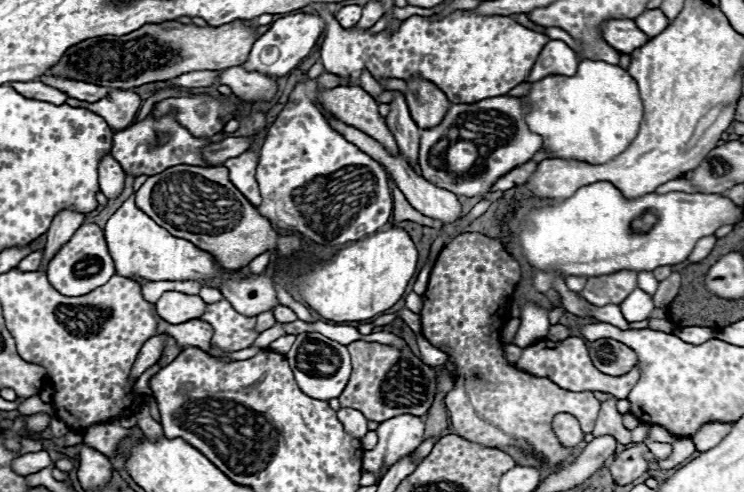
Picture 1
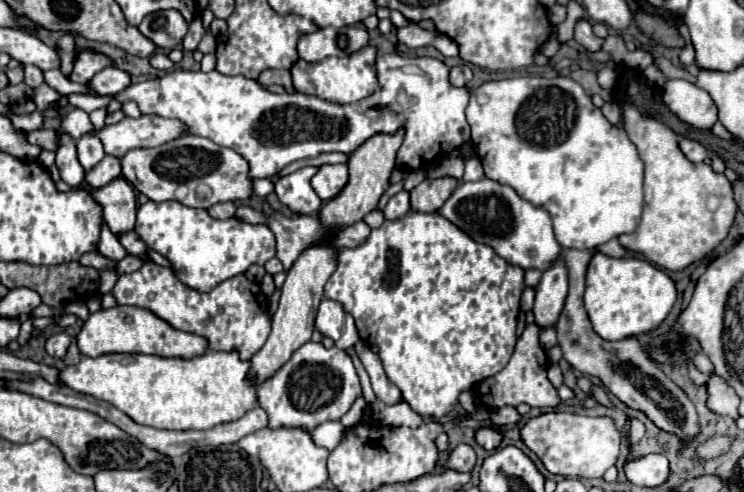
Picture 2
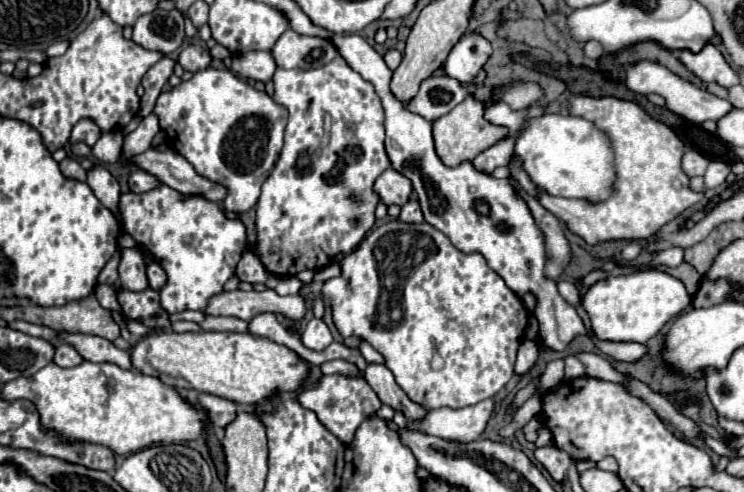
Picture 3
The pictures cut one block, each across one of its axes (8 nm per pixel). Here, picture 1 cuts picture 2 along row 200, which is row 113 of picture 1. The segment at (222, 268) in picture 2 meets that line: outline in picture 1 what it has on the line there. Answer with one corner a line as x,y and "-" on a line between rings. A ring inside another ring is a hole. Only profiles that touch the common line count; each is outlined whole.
148,114
144,120
134,122
132,126
128,126
122,132
114,134
114,146
110,150
110,154
122,164
124,172
130,176
154,176
156,172
164,172
166,168
172,166
180,166
180,164
188,164
188,166
210,166
204,156
202,150
210,144
208,138
196,138
192,136
184,126
178,124
176,114
164,114
162,118
154,118
152,114
-
164,134
168,140
166,144
158,144
158,136

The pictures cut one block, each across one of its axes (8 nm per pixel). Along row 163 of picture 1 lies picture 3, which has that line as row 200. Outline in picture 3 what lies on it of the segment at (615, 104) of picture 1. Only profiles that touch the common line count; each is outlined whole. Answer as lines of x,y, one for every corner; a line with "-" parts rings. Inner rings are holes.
504,100
486,102
484,118
496,126
508,128
508,138
514,138
514,156
538,190
560,198
582,198
592,204
614,196
616,170
612,144
594,122
580,116
562,114
528,118
528,108
512,110

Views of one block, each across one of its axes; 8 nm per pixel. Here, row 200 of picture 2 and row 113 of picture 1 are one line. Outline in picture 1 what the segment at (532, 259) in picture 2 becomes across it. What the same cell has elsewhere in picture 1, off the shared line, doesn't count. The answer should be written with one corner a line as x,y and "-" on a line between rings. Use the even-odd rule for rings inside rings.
496,96
476,104
452,104
436,128
422,130
418,158
422,176
434,186
456,196
476,198
488,194
496,180
532,160
532,156
542,148
542,136
536,136
528,128
524,120
526,114
528,106
516,96
-
450,126
458,126
460,136
456,140
448,140
446,148
440,148
440,140
446,142

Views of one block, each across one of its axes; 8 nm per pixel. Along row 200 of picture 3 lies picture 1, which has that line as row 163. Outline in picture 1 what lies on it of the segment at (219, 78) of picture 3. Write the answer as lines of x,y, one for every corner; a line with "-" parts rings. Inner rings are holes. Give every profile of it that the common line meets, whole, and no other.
252,150
236,156
236,160
224,162
224,166
230,170
232,184
248,198
248,202
252,206
260,204
260,192
258,192
258,184
256,184
256,176
254,176
256,164
258,164
258,156

